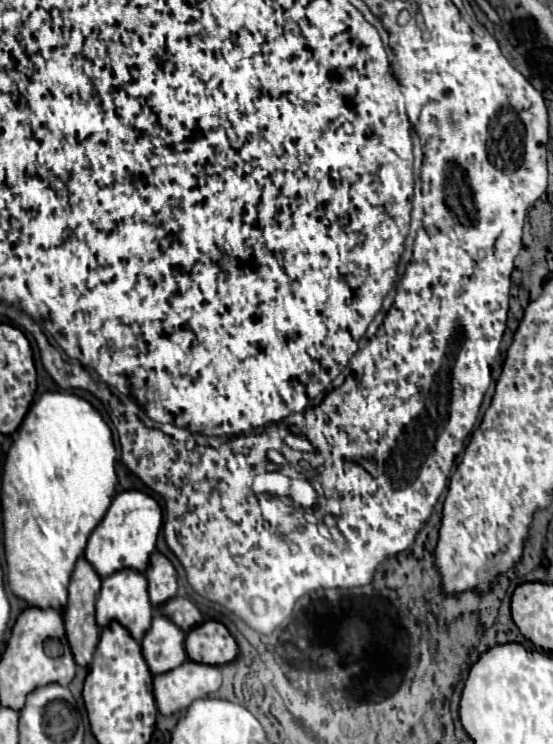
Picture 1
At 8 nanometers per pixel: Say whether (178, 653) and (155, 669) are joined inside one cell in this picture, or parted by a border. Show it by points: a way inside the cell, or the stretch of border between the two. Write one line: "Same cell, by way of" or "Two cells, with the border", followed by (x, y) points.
Same cell, by way of (167, 662)

